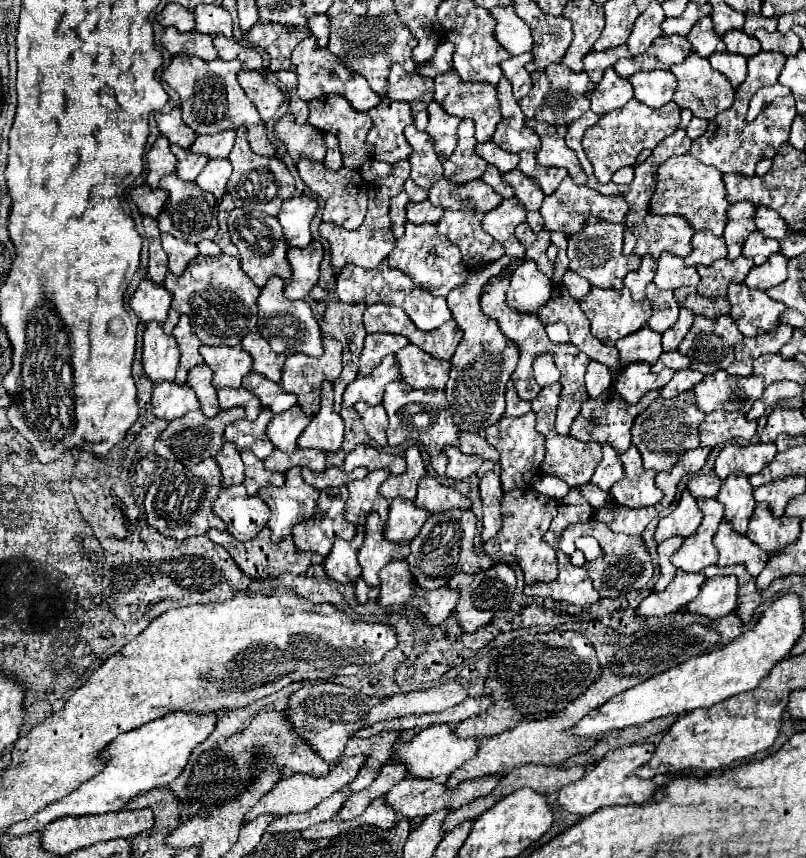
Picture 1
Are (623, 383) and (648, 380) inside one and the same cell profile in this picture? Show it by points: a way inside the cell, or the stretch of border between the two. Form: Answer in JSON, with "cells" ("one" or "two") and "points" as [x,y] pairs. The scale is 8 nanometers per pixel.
{"cells":"one","points":[[633,380]]}

